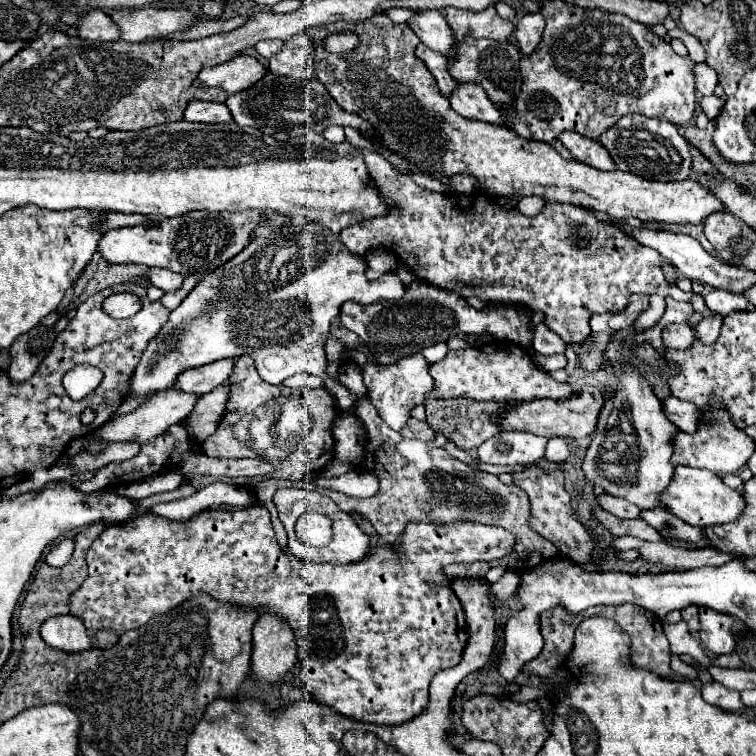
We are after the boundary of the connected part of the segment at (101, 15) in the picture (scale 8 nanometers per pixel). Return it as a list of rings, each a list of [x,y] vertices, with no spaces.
[[[90,10],[76,28],[84,40],[120,40],[118,26],[102,10]]]

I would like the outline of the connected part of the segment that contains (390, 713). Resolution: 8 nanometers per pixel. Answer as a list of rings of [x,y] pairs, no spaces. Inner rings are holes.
[[[254,504],[250,508],[244,510],[204,510],[198,516],[186,520],[186,522],[176,522],[170,518],[162,518],[158,514],[146,512],[134,520],[128,520],[126,524],[118,524],[112,528],[106,528],[102,532],[102,536],[98,536],[98,540],[94,540],[94,544],[88,550],[88,578],[84,580],[84,584],[72,592],[70,596],[70,614],[76,618],[82,618],[82,622],[86,624],[88,636],[96,636],[100,630],[110,630],[116,636],[122,636],[122,632],[126,630],[134,630],[142,624],[146,624],[150,618],[162,614],[162,612],[170,612],[170,608],[176,608],[178,604],[184,604],[190,596],[196,594],[210,594],[214,600],[224,602],[224,604],[234,604],[234,606],[242,606],[242,608],[250,608],[254,612],[262,614],[280,614],[284,618],[286,624],[290,624],[292,632],[296,634],[296,644],[298,644],[298,662],[302,666],[302,682],[304,682],[304,690],[320,704],[330,706],[332,710],[336,710],[342,716],[348,716],[352,720],[360,720],[360,722],[370,722],[370,724],[378,724],[378,726],[398,726],[404,724],[408,720],[412,720],[414,716],[422,714],[428,708],[428,688],[432,682],[432,676],[448,670],[452,666],[456,666],[460,662],[460,656],[464,652],[466,640],[468,640],[468,630],[466,630],[466,620],[464,620],[464,610],[460,600],[454,596],[452,588],[450,588],[450,580],[442,574],[442,566],[444,564],[452,564],[452,562],[462,562],[462,564],[472,564],[472,562],[490,562],[490,560],[500,560],[506,558],[508,554],[512,554],[514,548],[514,536],[504,530],[504,528],[496,528],[496,526],[484,526],[484,524],[470,524],[470,522],[456,522],[456,524],[442,524],[442,526],[434,526],[434,524],[410,524],[406,528],[406,536],[402,546],[398,546],[398,550],[386,550],[386,548],[378,548],[374,552],[374,556],[364,558],[362,562],[356,564],[348,564],[348,566],[330,566],[330,564],[304,564],[300,560],[296,560],[292,554],[282,554],[278,542],[276,542],[276,534],[270,522],[270,512],[266,510],[266,506],[262,504]],[[340,672],[356,672],[356,676],[340,676]]]

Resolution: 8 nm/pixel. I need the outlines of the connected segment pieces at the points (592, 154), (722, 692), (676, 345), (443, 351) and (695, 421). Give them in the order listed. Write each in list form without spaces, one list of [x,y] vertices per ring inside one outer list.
[[[562,132],[558,140],[568,146],[568,150],[576,156],[576,160],[594,166],[598,170],[614,170],[614,162],[610,160],[610,154],[598,140],[586,140],[586,136],[578,136],[578,132]]]
[[[712,682],[712,684],[704,684],[702,686],[702,698],[708,702],[708,704],[714,704],[726,712],[740,712],[744,706],[740,702],[740,692],[736,690],[730,690],[718,682]]]
[[[670,324],[662,332],[662,340],[668,348],[686,350],[686,348],[690,348],[690,344],[694,344],[696,334],[688,324]]]
[[[441,342],[435,344],[434,346],[429,346],[422,350],[422,355],[426,358],[429,364],[433,364],[442,360],[448,353],[448,347],[446,342]]]
[[[670,396],[670,398],[666,398],[662,402],[662,406],[664,406],[664,412],[666,412],[668,420],[672,420],[682,432],[694,434],[698,430],[702,414],[700,414],[700,410],[694,404]]]

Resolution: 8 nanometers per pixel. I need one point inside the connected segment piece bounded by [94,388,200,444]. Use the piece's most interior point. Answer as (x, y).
(156, 414)

